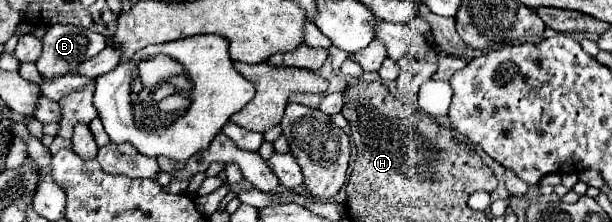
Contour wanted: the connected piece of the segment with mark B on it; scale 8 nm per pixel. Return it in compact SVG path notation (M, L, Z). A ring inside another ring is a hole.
M54 24L42 38L44 50L36 66L44 78L62 76L106 48L106 38L82 26Z

